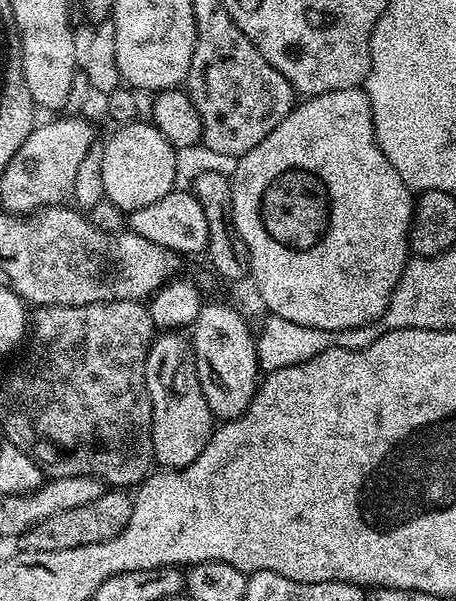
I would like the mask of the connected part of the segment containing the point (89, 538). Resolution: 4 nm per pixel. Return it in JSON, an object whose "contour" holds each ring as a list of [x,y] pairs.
{"contour":[[[106,490],[102,498],[89,502],[87,506],[78,506],[74,510],[56,512],[50,518],[38,522],[24,533],[23,547],[30,552],[49,552],[50,550],[70,550],[74,546],[105,544],[114,538],[130,522],[132,496],[124,490]]]}

